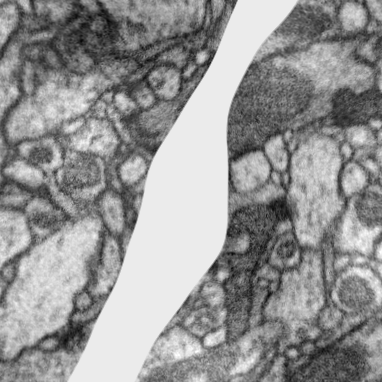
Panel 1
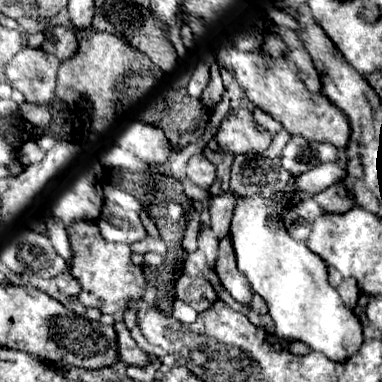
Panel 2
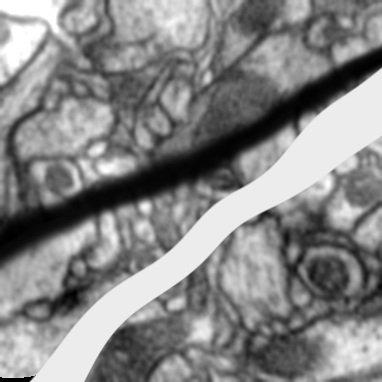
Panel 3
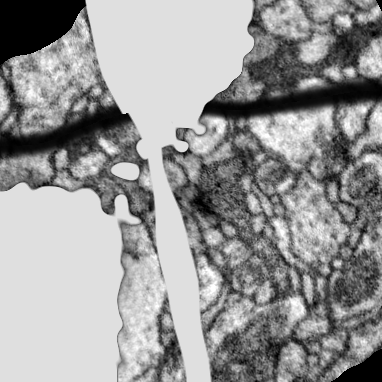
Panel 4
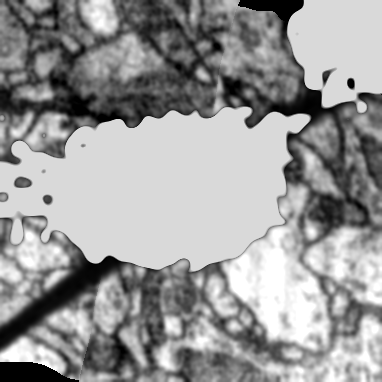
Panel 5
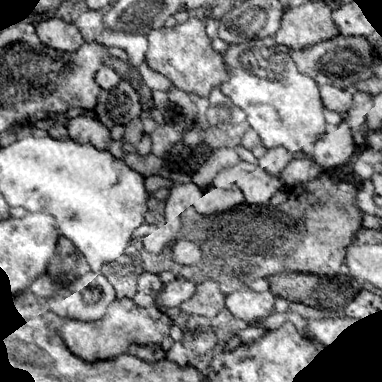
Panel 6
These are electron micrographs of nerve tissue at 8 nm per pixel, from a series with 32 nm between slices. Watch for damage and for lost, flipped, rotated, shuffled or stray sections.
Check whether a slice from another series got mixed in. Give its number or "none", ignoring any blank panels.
none

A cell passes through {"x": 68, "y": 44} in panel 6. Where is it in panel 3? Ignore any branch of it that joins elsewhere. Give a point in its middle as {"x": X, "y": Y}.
{"x": 170, "y": 378}

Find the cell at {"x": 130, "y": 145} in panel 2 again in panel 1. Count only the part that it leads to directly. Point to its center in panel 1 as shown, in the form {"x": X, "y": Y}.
{"x": 249, "y": 171}

